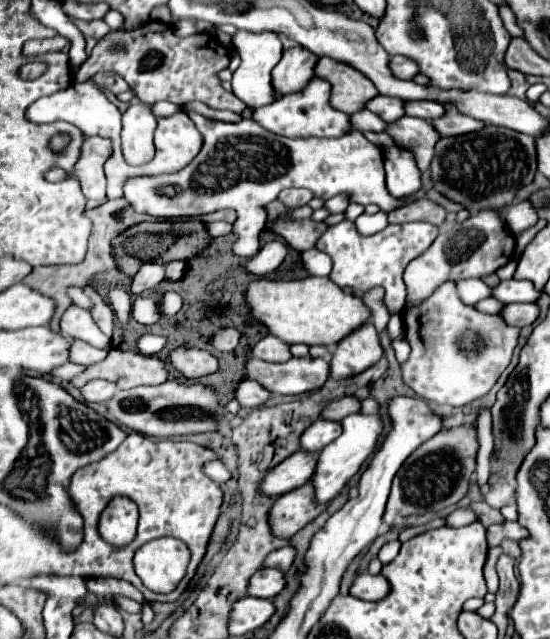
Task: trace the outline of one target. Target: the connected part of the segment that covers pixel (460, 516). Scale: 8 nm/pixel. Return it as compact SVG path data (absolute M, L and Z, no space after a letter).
M455 509L451 515L447 515L445 523L447 523L449 527L461 527L461 525L473 523L475 519L477 519L477 517L475 517L473 511L469 511L469 509Z

